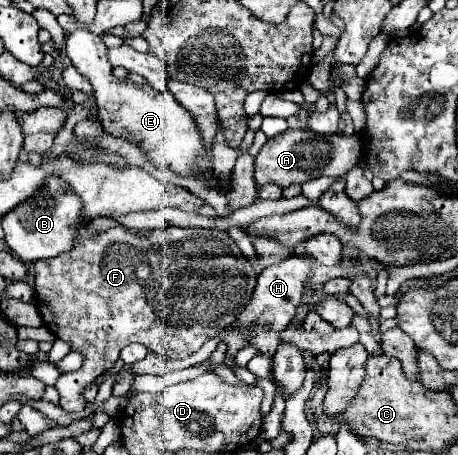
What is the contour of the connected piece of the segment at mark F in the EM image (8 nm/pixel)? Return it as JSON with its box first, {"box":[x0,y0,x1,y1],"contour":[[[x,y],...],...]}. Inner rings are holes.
{"box":[35,229,259,413],"contour":[[[109,229],[111,235],[79,235],[73,249],[53,259],[35,263],[35,305],[53,335],[77,349],[85,361],[79,371],[65,373],[55,383],[61,395],[61,407],[67,413],[85,409],[83,389],[99,375],[109,371],[119,359],[119,351],[129,343],[141,343],[163,359],[183,359],[195,353],[207,339],[217,337],[221,327],[233,323],[249,303],[255,279],[259,275],[235,245],[235,241],[219,229],[167,229],[135,235],[125,229]],[[209,273],[243,275],[249,281],[215,281]]]}

